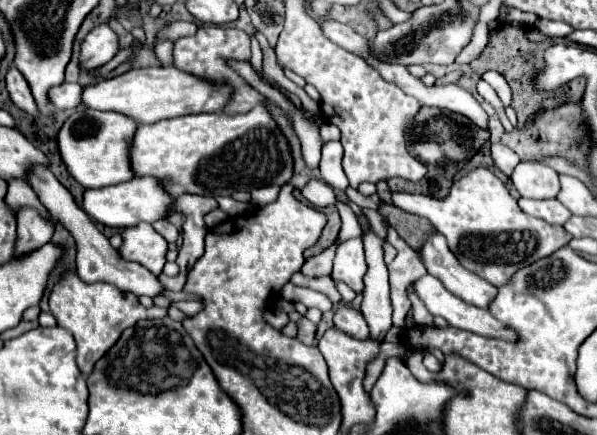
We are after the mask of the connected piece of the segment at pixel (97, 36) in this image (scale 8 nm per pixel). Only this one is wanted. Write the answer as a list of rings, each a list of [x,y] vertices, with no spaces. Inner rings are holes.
[[[101,24],[85,36],[85,40],[81,44],[79,66],[83,70],[99,68],[99,66],[107,64],[117,54],[117,50],[119,50],[117,34],[109,28],[109,24]]]

